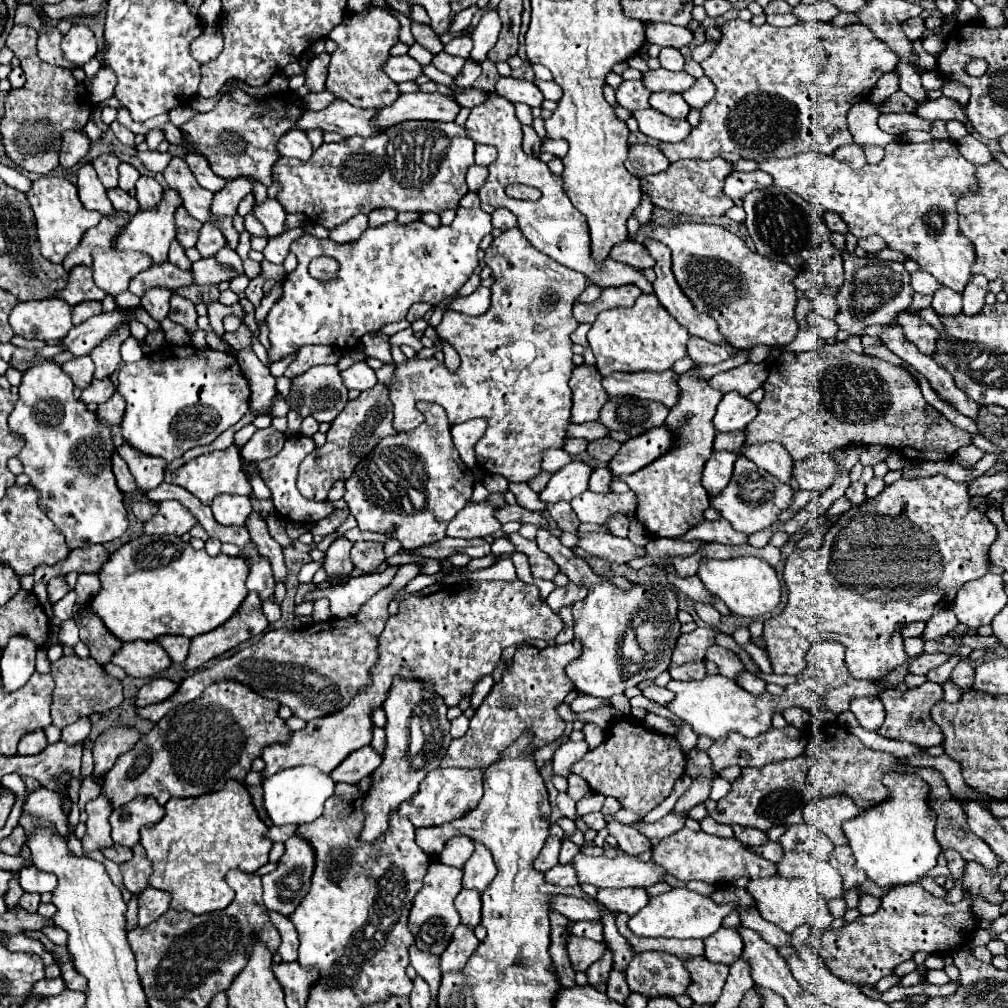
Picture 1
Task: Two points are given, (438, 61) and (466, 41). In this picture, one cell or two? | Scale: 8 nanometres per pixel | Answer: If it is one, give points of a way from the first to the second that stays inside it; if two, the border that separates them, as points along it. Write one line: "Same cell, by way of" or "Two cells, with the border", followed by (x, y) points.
Two cells, with the border (443, 51), (447, 52), (448, 54), (451, 54), (452, 56), (461, 56), (462, 58), (466, 59)

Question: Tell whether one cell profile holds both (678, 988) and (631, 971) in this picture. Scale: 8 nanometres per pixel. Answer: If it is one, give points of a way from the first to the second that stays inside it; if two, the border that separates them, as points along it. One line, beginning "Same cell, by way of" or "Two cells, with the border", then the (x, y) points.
Same cell, by way of (654, 979)

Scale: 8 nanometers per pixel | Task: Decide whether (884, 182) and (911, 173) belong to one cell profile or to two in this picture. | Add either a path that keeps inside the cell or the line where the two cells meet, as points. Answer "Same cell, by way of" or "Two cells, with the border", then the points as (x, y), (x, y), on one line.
Same cell, by way of (894, 171)

